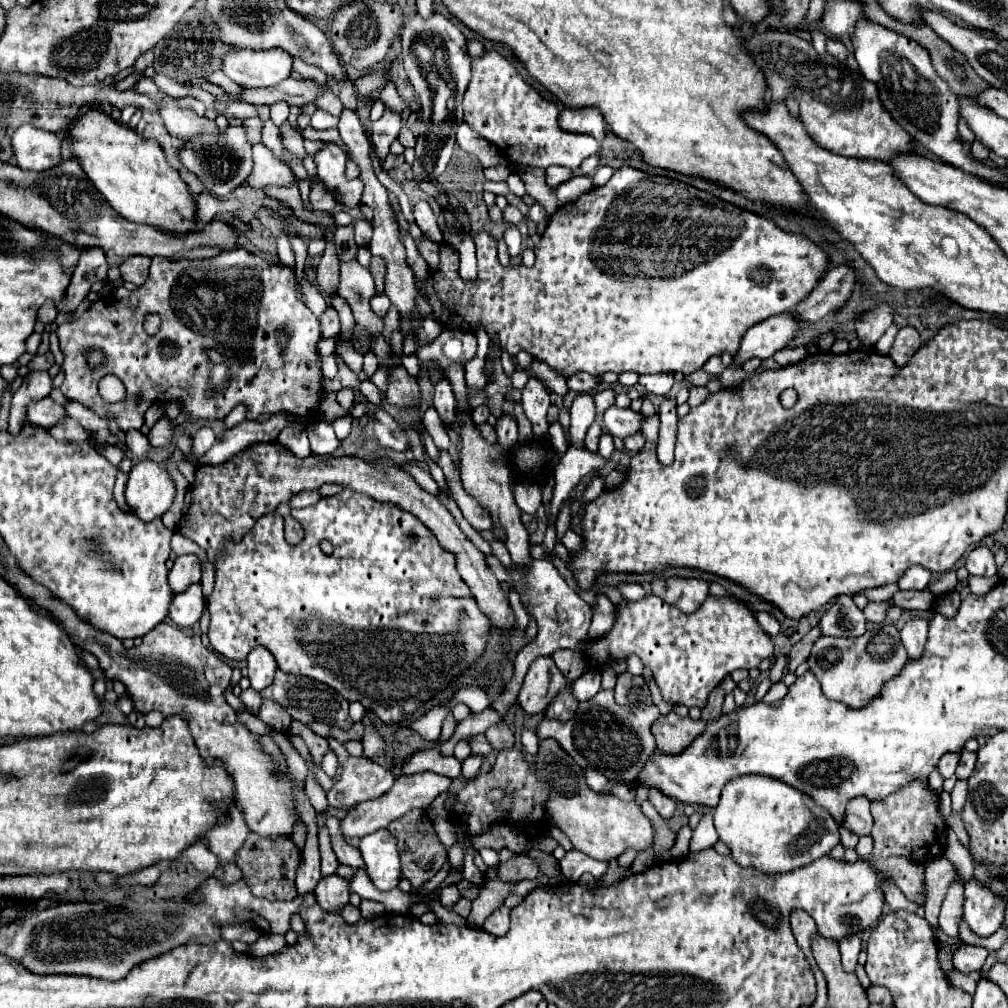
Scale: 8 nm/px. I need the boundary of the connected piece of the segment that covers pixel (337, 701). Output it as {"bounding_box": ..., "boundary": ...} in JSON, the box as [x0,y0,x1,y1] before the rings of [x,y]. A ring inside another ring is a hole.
{"bounding_box":[260,670,354,730],"boundary":[[[278,670],[274,684],[268,686],[266,690],[262,690],[260,694],[262,694],[262,698],[272,698],[280,706],[284,706],[294,720],[300,720],[304,724],[318,720],[322,724],[336,726],[340,730],[350,730],[354,724],[348,714],[348,702],[336,690],[332,690],[330,686],[326,686],[318,680],[310,680],[304,676],[292,676],[292,674],[284,674]]]}

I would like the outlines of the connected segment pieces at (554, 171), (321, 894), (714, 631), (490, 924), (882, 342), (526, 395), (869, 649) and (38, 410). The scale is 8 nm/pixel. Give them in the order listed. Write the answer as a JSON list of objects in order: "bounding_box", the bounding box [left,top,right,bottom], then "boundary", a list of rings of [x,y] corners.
[{"bounding_box":[546,166,574,186],"boundary":[[[550,166],[546,170],[546,184],[548,186],[558,186],[566,180],[570,180],[574,176],[574,172],[570,172],[568,168],[558,168],[558,166]]]},{"bounding_box":[314,874,350,912],"boundary":[[[332,874],[326,876],[318,882],[316,890],[314,890],[318,904],[322,908],[326,908],[328,912],[336,912],[338,908],[342,908],[344,904],[348,904],[348,896],[350,896],[350,880]]]},{"bounding_box":[584,594,774,708],"boundary":[[[650,594],[638,602],[622,600],[616,606],[612,628],[602,638],[588,640],[584,654],[586,654],[590,668],[596,668],[596,670],[602,670],[604,666],[612,666],[614,662],[628,658],[630,654],[636,654],[642,660],[642,664],[654,672],[654,680],[662,692],[664,702],[682,704],[686,708],[692,708],[692,706],[704,708],[708,694],[730,672],[734,672],[736,668],[746,668],[746,670],[758,668],[758,664],[764,658],[774,658],[774,642],[758,624],[754,610],[746,602],[742,602],[734,596],[718,598],[718,596],[710,594],[708,600],[704,600],[704,604],[694,614],[684,614],[676,606]]]},{"bounding_box":[484,908,510,936],"boundary":[[[496,908],[484,922],[484,930],[494,934],[494,936],[504,936],[508,932],[508,926],[510,926],[510,910],[508,908]]]},{"bounding_box":[874,323,899,355],"boundary":[[[893,323],[887,331],[884,333],[882,338],[874,344],[874,348],[877,350],[879,354],[888,355],[889,350],[895,340],[897,333],[899,332],[899,328],[895,323]]]},{"bounding_box":[522,378,550,436],"boundary":[[[530,378],[522,390],[522,406],[526,416],[532,422],[534,430],[540,430],[542,436],[548,434],[548,420],[546,412],[550,406],[550,396],[546,386],[538,378]]]},{"bounding_box":[806,624,908,706],"boundary":[[[880,624],[876,628],[866,630],[860,638],[832,638],[820,636],[810,656],[806,658],[808,670],[816,676],[822,686],[822,692],[830,700],[844,702],[848,706],[862,706],[870,696],[878,694],[878,688],[894,678],[902,670],[908,660],[908,652],[900,640],[900,632],[894,624]]]},{"bounding_box":[26,398,66,428],"boundary":[[[42,398],[42,400],[34,400],[28,410],[26,410],[28,422],[34,426],[42,426],[42,428],[52,428],[54,424],[58,424],[66,414],[62,412],[62,406],[58,406],[54,400],[50,398]]]}]

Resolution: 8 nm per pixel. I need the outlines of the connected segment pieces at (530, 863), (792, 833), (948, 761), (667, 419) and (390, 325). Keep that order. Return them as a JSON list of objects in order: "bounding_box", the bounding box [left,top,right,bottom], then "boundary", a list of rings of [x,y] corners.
[{"bounding_box":[500,852,540,880],"boundary":[[[514,852],[514,856],[508,862],[502,862],[500,868],[500,880],[522,880],[522,878],[536,878],[540,874],[538,862],[530,858],[526,852]]]},{"bounding_box":[714,776,840,874],"boundary":[[[742,776],[730,780],[714,810],[714,826],[738,866],[756,868],[764,874],[782,874],[812,864],[814,860],[830,854],[830,850],[840,842],[838,826],[824,808],[818,808],[804,792],[794,792],[794,788],[786,788],[786,784],[778,784],[778,780],[770,780],[766,776]]]},{"bounding_box":[938,752,960,780],"boundary":[[[950,752],[950,754],[942,756],[942,760],[938,762],[938,772],[942,774],[942,778],[944,778],[944,780],[954,776],[954,770],[956,770],[956,766],[958,766],[958,758],[960,758],[960,754]]]},{"bounding_box":[658,400,676,464],"boundary":[[[664,400],[660,404],[660,440],[658,440],[658,460],[662,464],[672,464],[674,444],[676,444],[676,404]]]},{"bounding_box":[382,305,399,342],"boundary":[[[391,305],[389,311],[384,318],[385,329],[382,335],[388,342],[391,342],[392,333],[394,330],[399,328],[399,313],[395,306]]]}]

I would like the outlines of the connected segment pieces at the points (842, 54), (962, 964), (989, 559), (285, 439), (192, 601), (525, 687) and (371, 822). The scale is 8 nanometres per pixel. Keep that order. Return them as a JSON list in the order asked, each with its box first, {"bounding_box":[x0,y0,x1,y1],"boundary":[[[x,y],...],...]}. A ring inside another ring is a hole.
[{"bounding_box":[828,38,848,62],"boundary":[[[828,38],[828,52],[836,58],[836,60],[840,60],[840,62],[844,62],[846,58],[848,58],[848,48],[840,42],[840,40],[836,40],[836,38]]]},{"bounding_box":[954,944,988,974],"boundary":[[[962,944],[954,952],[954,968],[964,972],[964,974],[970,974],[974,970],[982,970],[986,956],[988,956],[986,948],[972,946],[972,944]]]},{"bounding_box":[966,546,998,578],"boundary":[[[978,546],[974,548],[968,558],[966,558],[966,568],[970,572],[970,576],[984,576],[984,578],[992,578],[998,574],[996,564],[994,564],[994,556],[986,546]]]},{"bounding_box":[278,424,312,458],"boundary":[[[294,424],[294,428],[284,428],[278,434],[278,442],[284,448],[288,448],[290,452],[294,452],[298,458],[304,458],[304,456],[310,456],[312,454],[310,442],[308,442],[308,436],[306,436],[306,430],[300,424]]]},{"bounding_box":[168,584,204,628],"boundary":[[[192,584],[184,592],[178,592],[172,596],[168,618],[178,628],[188,628],[194,622],[198,622],[202,610],[204,610],[202,588],[200,588],[200,584]]]},{"bounding_box":[518,656,568,714],"boundary":[[[538,656],[524,678],[518,694],[520,706],[528,714],[542,714],[560,690],[568,686],[566,676],[558,670],[552,656]]]},{"bounding_box":[340,772,450,838],"boundary":[[[418,772],[418,774],[412,774],[412,776],[400,776],[396,782],[394,782],[394,788],[390,788],[390,792],[386,792],[386,796],[380,796],[378,800],[368,800],[368,802],[362,802],[358,806],[354,806],[344,820],[340,820],[340,830],[342,830],[342,836],[344,838],[362,838],[366,834],[372,834],[380,828],[388,828],[390,822],[398,820],[400,816],[404,816],[406,812],[410,812],[412,808],[422,808],[426,810],[430,806],[430,802],[440,796],[440,794],[446,794],[448,792],[448,786],[450,786],[450,778],[446,776],[440,776],[436,772]]]}]

